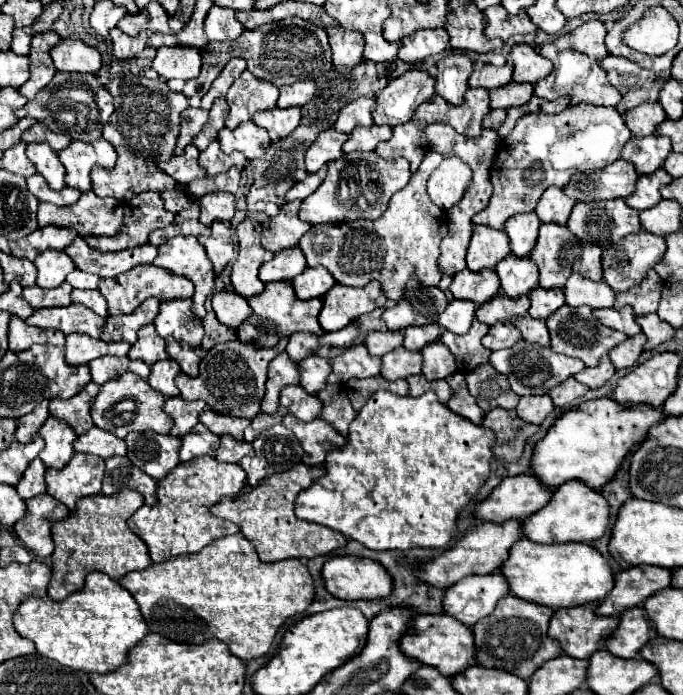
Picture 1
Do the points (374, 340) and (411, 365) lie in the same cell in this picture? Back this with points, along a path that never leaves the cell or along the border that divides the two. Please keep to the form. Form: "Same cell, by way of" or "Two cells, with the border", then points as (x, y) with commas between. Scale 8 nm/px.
Two cells, with the border (381, 358), (383, 357), (383, 355), (390, 353), (391, 351), (393, 351), (393, 349), (396, 349), (397, 347), (399, 347), (399, 345), (403, 344)

